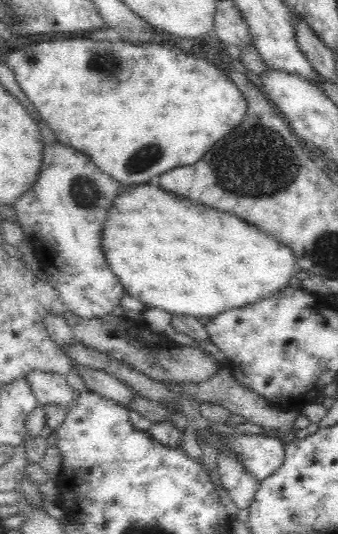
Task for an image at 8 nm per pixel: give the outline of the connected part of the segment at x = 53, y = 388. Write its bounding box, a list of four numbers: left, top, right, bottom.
[25,371,79,410]

